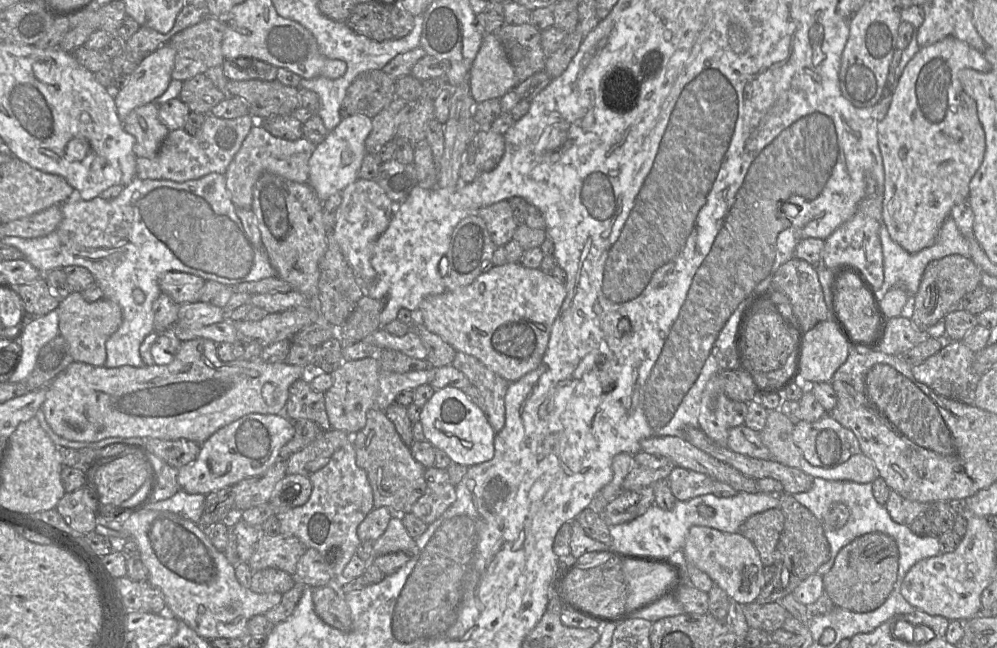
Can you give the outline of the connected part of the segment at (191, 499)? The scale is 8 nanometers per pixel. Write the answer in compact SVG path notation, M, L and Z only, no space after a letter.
M180 489L172 497L153 502L145 509L173 512L198 524L203 513L205 500L206 495L189 494Z

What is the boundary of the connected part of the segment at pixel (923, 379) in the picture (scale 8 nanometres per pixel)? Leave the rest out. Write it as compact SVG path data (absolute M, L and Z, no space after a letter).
M945 340L937 353L928 357L921 364L913 366L911 372L917 381L925 384L935 393L949 399L973 404L976 387L981 377L973 370L974 355L975 353L962 341Z

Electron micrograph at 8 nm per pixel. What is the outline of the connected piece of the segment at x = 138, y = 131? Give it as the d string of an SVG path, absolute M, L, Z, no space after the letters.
M156 103L134 108L123 119L123 126L134 136L133 151L140 158L155 156L170 132L159 119Z

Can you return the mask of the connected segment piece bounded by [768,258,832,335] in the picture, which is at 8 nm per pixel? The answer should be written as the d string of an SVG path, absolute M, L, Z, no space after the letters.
M793 258L782 264L773 276L768 291L780 291L787 296L803 335L817 323L832 320L816 267L805 260Z

